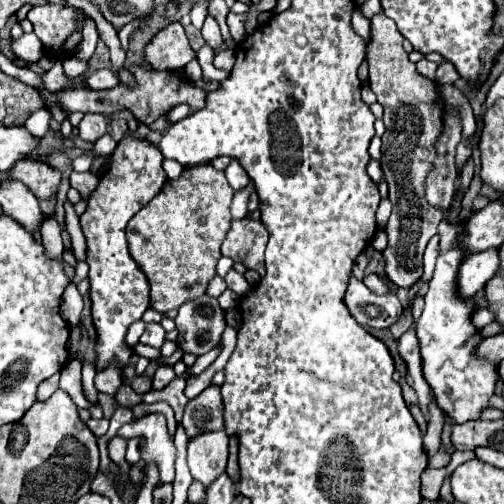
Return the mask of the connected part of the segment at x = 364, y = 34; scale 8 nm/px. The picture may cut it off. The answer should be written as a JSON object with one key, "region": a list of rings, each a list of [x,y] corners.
{"region":[[[355,6],[355,10],[353,10],[353,30],[365,40],[365,46],[371,44],[371,22],[369,22],[369,18],[363,16],[361,6]]]}

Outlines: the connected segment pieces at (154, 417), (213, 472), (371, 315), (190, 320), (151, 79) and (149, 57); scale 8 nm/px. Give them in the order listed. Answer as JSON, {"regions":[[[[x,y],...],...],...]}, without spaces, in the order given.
{"regions":[[[[149,414],[141,420],[125,424],[119,432],[123,438],[143,436],[145,444],[139,448],[141,458],[151,464],[155,462],[159,468],[161,482],[173,482],[175,478],[175,442],[167,430],[167,422],[163,414]]],[[[225,430],[203,432],[189,438],[187,444],[187,462],[195,480],[205,486],[225,472],[227,466],[227,442],[229,436]]],[[[351,276],[343,298],[349,314],[361,324],[371,328],[389,328],[399,320],[403,306],[397,296],[375,296],[363,280]]],[[[207,294],[183,304],[175,324],[181,332],[177,342],[181,342],[183,352],[195,352],[197,356],[215,348],[227,328],[225,310],[215,298],[209,298]]],[[[131,68],[131,72],[137,78],[137,86],[135,88],[127,88],[125,84],[117,84],[111,90],[85,90],[85,88],[65,88],[59,92],[53,92],[63,108],[63,112],[71,114],[71,112],[97,112],[103,116],[109,116],[113,112],[119,112],[123,108],[131,110],[135,114],[137,120],[145,122],[145,124],[153,124],[161,114],[165,114],[167,110],[171,110],[177,104],[189,104],[191,112],[203,108],[205,104],[205,90],[193,88],[191,82],[187,82],[185,78],[179,78],[175,72],[157,72],[157,70],[147,70],[147,68]]],[[[169,24],[159,30],[147,42],[143,54],[151,68],[185,68],[195,58],[181,24]]]]}

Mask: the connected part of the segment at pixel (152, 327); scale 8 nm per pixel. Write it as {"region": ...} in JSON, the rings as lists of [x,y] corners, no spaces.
{"region":[[[149,322],[145,332],[143,332],[143,336],[141,336],[141,342],[149,344],[153,348],[161,348],[163,342],[165,342],[165,330],[163,330],[163,326],[157,324],[157,322]]]}

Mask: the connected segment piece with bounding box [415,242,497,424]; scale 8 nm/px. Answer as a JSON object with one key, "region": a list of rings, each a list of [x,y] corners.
{"region":[[[457,242],[449,252],[439,254],[435,274],[429,282],[429,292],[425,294],[423,314],[415,324],[421,342],[425,380],[429,382],[439,408],[457,424],[479,418],[479,412],[489,404],[489,398],[495,392],[497,382],[497,366],[473,356],[473,350],[481,342],[481,338],[473,336],[473,300],[461,300],[455,294],[457,268],[461,262],[463,252],[457,248]]]}

